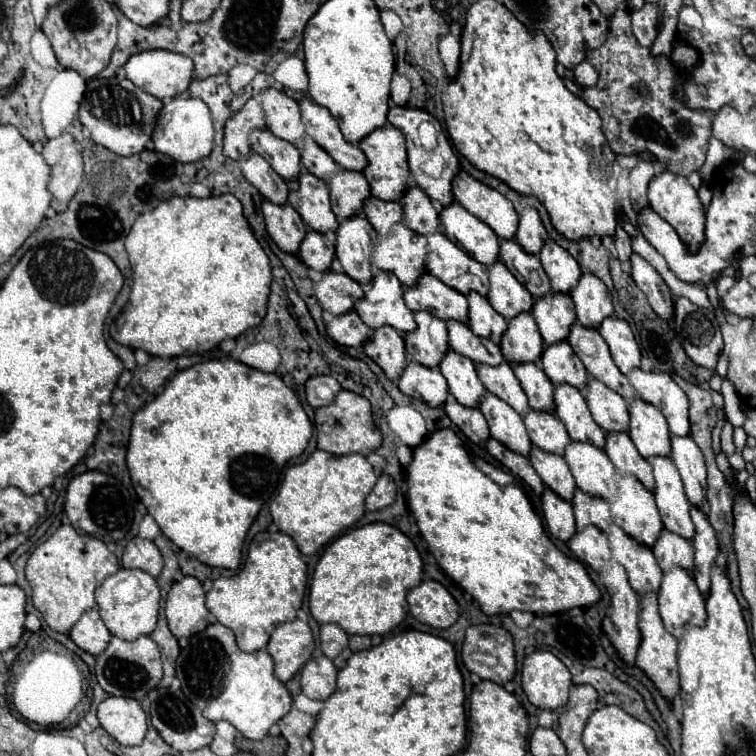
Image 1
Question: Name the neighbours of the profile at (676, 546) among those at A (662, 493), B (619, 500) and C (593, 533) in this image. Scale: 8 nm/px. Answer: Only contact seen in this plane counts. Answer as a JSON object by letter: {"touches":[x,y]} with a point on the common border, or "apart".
{"A":{"touches":[677,533]},"B":{"touches":[657,538]},"C":"apart"}

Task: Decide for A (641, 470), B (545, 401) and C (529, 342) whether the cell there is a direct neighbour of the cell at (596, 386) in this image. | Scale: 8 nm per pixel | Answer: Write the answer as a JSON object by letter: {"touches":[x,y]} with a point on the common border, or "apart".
{"A":{"touches":[616,431]},"B":"apart","C":"apart"}

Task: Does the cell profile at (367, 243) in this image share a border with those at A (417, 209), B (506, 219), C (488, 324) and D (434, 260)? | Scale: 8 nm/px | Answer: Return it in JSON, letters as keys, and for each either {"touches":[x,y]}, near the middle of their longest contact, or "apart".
{"A":"apart","B":"apart","C":"apart","D":"apart"}

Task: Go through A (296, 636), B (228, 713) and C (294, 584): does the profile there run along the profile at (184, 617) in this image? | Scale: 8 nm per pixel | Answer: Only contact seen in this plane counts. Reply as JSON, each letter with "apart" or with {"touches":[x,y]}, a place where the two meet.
{"A":"apart","B":{"touches":[199,632]},"C":{"touches":[205,604]}}

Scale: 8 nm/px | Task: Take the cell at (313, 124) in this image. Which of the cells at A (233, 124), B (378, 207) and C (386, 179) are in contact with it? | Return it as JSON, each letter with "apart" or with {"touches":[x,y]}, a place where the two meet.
{"A":"apart","B":"apart","C":{"touches":[365,157]}}

